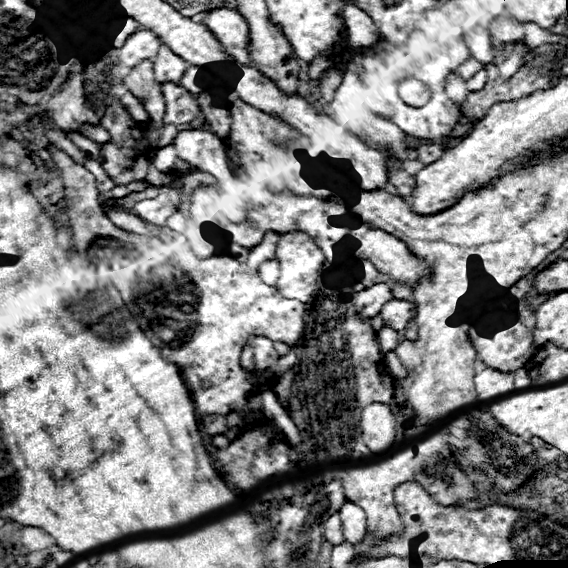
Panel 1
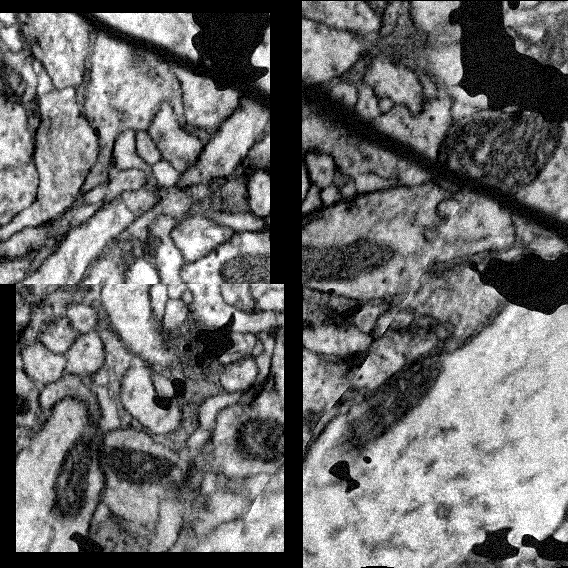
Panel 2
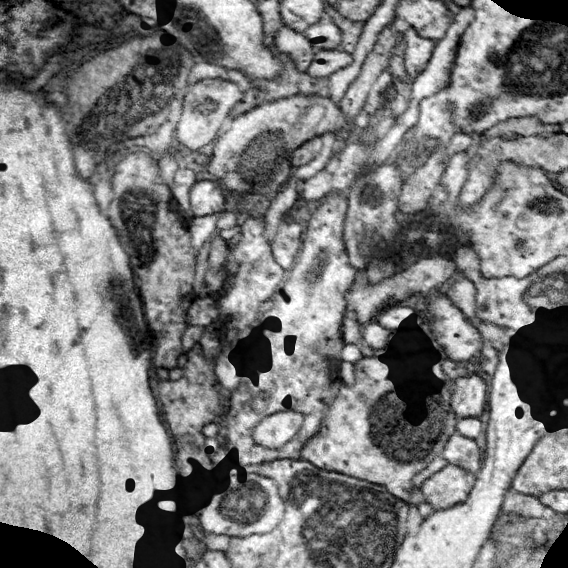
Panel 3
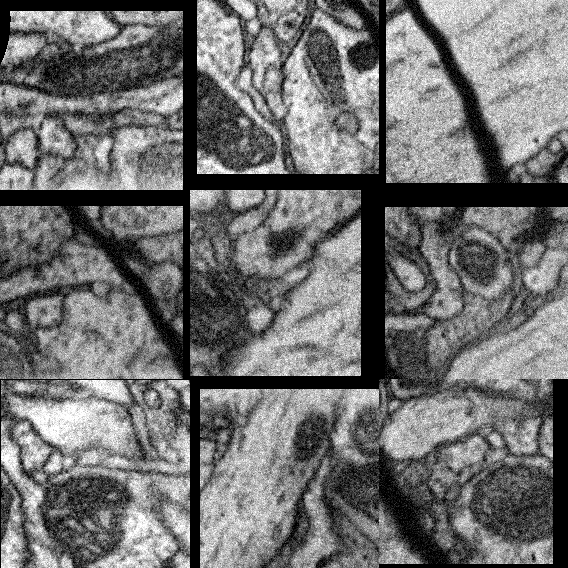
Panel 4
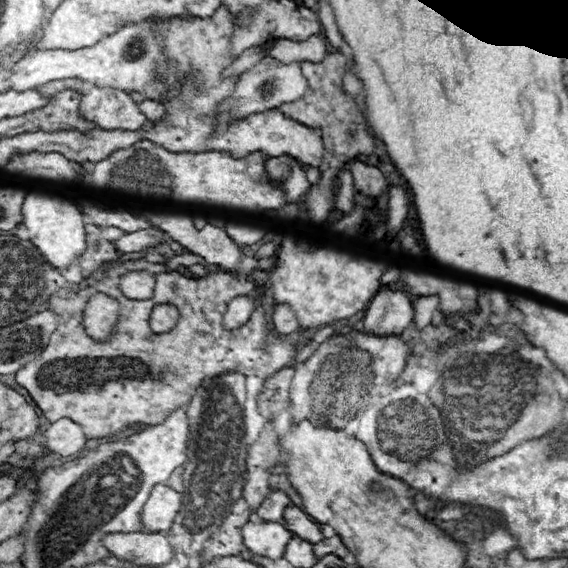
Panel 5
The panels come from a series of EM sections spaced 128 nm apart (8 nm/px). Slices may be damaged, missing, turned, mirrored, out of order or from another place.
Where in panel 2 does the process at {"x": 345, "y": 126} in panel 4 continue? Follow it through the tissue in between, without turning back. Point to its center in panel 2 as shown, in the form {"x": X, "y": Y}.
{"x": 66, "y": 149}

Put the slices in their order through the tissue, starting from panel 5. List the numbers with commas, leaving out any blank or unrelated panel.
5, 4, 3, 2, 1

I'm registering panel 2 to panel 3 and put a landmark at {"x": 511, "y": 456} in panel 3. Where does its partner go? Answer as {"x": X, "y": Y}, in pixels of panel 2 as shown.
{"x": 353, "y": 50}

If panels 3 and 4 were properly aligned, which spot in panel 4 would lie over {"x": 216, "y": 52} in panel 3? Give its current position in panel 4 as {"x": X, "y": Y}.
{"x": 310, "y": 437}

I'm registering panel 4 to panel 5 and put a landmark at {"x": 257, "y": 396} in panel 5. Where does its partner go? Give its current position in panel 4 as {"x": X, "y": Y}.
{"x": 156, "y": 95}

